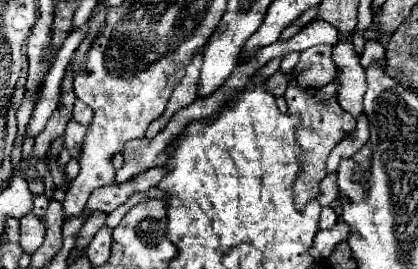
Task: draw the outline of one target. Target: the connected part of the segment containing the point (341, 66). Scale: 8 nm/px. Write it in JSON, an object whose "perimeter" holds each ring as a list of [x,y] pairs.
{"perimeter":[[[340,42],[332,48],[332,62],[336,64],[338,76],[338,102],[342,110],[352,116],[362,114],[362,98],[366,92],[366,74],[360,66],[360,58],[352,44]]]}

